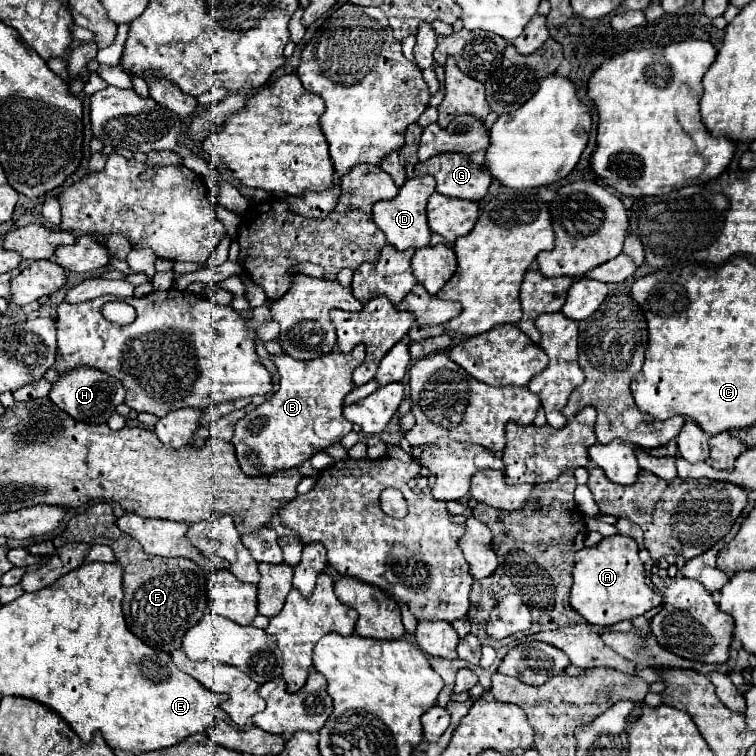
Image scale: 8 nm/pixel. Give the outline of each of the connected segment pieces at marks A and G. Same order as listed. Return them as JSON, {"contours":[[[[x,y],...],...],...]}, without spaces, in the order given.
{"contours":[[[[625,535],[605,537],[595,547],[585,547],[577,551],[571,575],[573,585],[569,605],[589,625],[595,627],[611,627],[619,621],[645,615],[649,609],[659,607],[663,601],[663,597],[653,587],[647,587],[637,543]]],[[[477,151],[473,155],[463,153],[441,153],[439,157],[431,157],[425,163],[419,165],[407,165],[407,177],[419,177],[419,175],[431,175],[437,181],[437,193],[445,197],[459,197],[459,199],[471,199],[481,201],[491,185],[491,175],[483,171],[485,163],[485,151]]]]}

